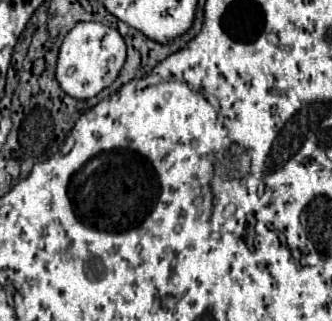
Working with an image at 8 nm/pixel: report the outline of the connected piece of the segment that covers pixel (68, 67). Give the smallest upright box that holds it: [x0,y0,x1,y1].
[56,23,126,99]

